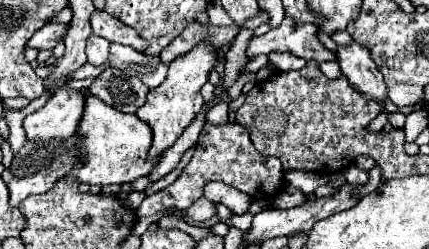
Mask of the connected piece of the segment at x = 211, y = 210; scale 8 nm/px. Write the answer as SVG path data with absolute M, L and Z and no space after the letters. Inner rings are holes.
M200 197L198 201L194 201L194 203L184 211L184 215L190 217L192 221L200 223L200 221L206 221L206 219L210 219L212 215L216 215L216 207L214 207L212 201Z

